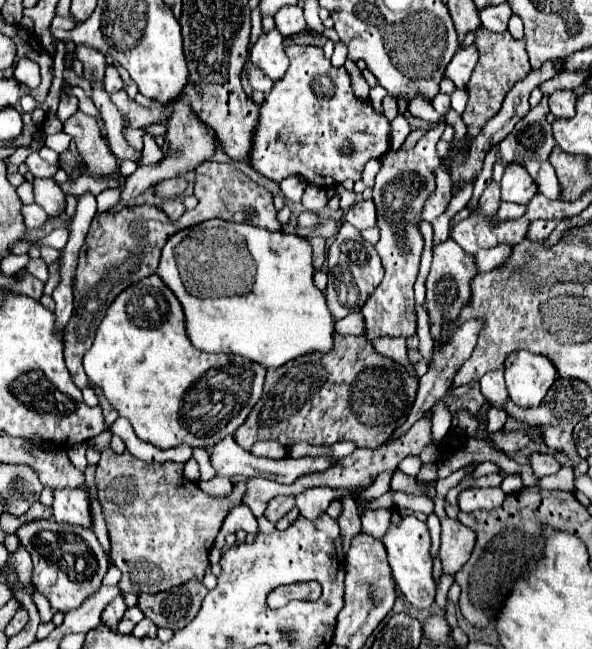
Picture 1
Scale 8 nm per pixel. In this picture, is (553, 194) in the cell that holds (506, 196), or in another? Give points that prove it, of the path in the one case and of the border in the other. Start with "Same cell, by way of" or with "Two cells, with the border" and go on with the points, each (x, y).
Two cells, with the border (516, 162), (519, 166), (525, 168), (525, 170), (529, 173), (529, 176), (533, 177), (535, 184), (538, 186), (538, 191)

